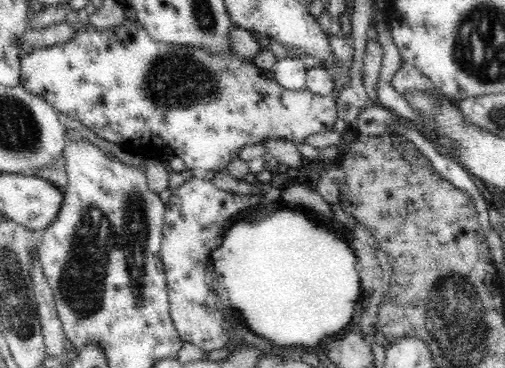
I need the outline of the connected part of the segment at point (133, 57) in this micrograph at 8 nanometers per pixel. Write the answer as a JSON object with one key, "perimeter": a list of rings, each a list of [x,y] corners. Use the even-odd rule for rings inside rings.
{"perimeter":[[[125,19],[122,25],[116,25],[114,29],[97,29],[92,25],[86,25],[74,38],[70,38],[68,43],[54,45],[44,49],[36,49],[21,57],[21,75],[20,84],[30,93],[42,97],[56,112],[65,113],[70,117],[77,119],[92,131],[98,137],[116,143],[120,147],[136,150],[138,152],[154,153],[165,146],[173,149],[174,155],[180,157],[186,164],[188,170],[204,169],[204,171],[215,171],[224,169],[233,159],[238,158],[238,153],[246,145],[261,145],[261,141],[266,137],[287,138],[288,141],[294,141],[296,144],[304,144],[304,139],[314,133],[330,131],[338,119],[338,107],[331,96],[321,97],[312,93],[308,88],[300,91],[290,91],[282,88],[274,74],[268,76],[262,75],[260,68],[252,60],[237,57],[237,55],[224,55],[224,57],[212,57],[208,52],[200,48],[178,48],[173,45],[161,44],[160,41],[154,41],[148,34],[148,31],[139,23],[138,20],[131,21]]]}

